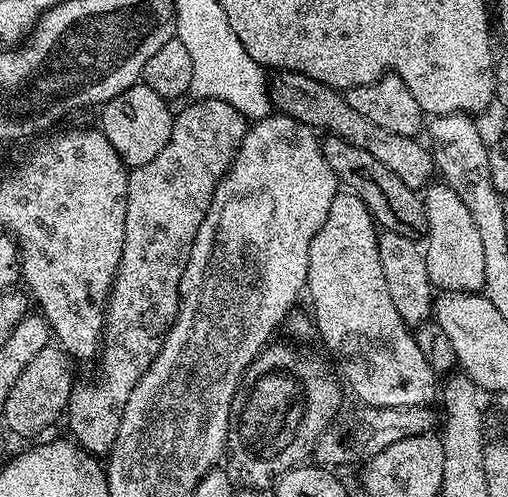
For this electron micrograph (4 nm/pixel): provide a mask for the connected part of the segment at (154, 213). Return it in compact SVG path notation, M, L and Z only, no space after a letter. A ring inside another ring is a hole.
M197 100L189 103L189 108L175 113L172 122L170 142L162 146L160 153L146 166L138 166L128 173L128 193L126 194L126 230L122 242L122 258L118 262L116 277L112 283L112 292L104 309L104 338L102 351L98 356L100 377L96 384L73 383L72 393L68 399L66 421L71 439L79 444L85 452L94 457L104 458L111 453L116 435L120 429L122 410L144 371L160 353L166 334L176 321L180 305L180 274L188 259L198 226L210 206L216 184L228 173L236 149L240 147L250 124L244 115L230 102L221 100Z

